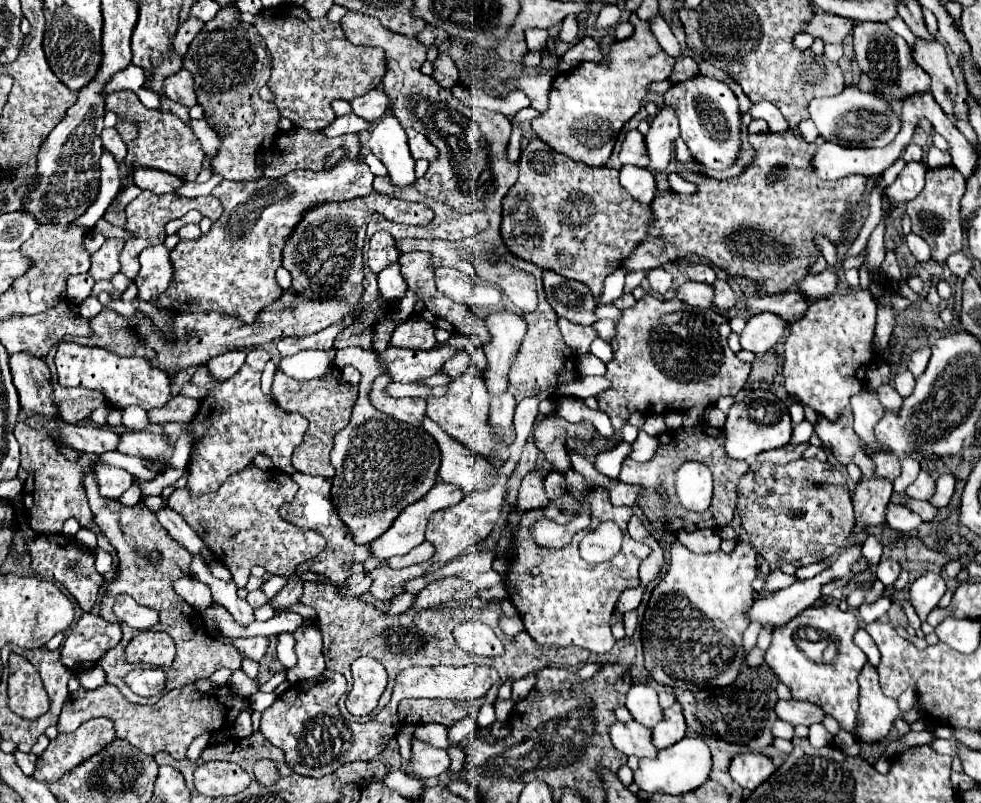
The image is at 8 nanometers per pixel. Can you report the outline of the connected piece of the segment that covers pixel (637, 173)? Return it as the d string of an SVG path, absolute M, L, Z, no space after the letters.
M623 166L621 168L621 184L623 188L639 202L643 204L651 204L655 198L655 178L647 168L641 166Z

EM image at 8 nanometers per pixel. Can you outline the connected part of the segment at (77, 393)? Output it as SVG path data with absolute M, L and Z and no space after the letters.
M45 358L47 366L53 372L53 394L55 394L55 402L57 408L61 410L61 416L65 422L69 424L77 424L83 418L87 418L99 404L107 404L107 398L101 396L95 390L87 390L87 388L63 388L57 386L57 372L55 372L55 364L53 358Z

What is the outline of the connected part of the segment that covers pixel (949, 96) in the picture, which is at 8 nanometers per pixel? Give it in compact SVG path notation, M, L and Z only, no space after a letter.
M917 38L913 58L931 76L931 94L935 96L935 102L943 108L943 112L947 112L947 116L953 116L957 82L951 72L945 48L939 42L923 44L923 40Z

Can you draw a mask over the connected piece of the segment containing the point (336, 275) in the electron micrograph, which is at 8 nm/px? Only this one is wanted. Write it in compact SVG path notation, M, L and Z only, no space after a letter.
M373 191L371 194L353 198L345 202L325 202L319 206L309 208L307 212L303 212L303 218L299 220L299 224L295 226L295 230L291 232L291 236L287 238L285 250L283 250L283 266L291 272L293 278L293 288L297 294L309 298L309 300L345 300L349 306L359 304L361 294L363 294L363 244L365 244L365 232L367 232L367 224L371 220L371 216L379 212L385 218L393 220L395 223L425 226L433 220L433 210L429 206L425 206L423 202L407 202L405 200L391 198L391 196L383 196Z

